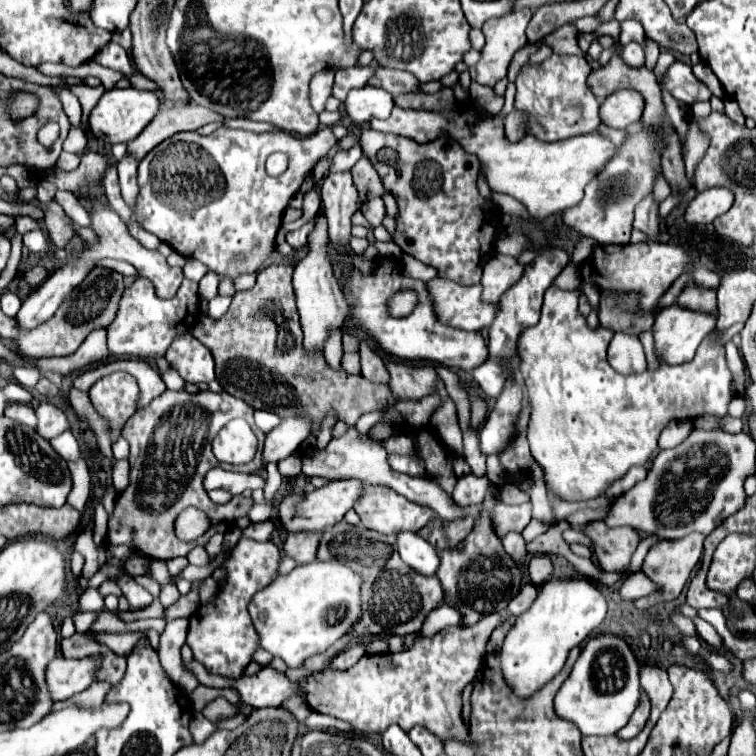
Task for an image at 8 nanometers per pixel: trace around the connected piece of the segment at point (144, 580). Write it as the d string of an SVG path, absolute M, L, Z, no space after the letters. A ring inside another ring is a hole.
M149 575L149 576L137 576L134 578L135 580L138 580L140 582L140 585L146 588L154 599L157 599L160 594L160 586L157 584L157 582Z

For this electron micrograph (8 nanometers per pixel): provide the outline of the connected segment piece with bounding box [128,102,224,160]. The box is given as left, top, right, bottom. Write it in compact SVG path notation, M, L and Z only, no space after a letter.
M194 102L188 106L174 106L166 112L160 112L158 116L154 116L154 120L144 128L144 132L138 138L134 138L132 142L128 142L128 152L132 152L140 160L166 138L170 138L178 132L198 130L200 126L204 126L208 122L224 122L224 118Z

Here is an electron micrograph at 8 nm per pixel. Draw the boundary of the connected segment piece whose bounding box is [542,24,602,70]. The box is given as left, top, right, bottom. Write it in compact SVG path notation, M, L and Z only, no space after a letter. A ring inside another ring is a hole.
M566 24L566 26L558 28L556 32L548 34L542 42L548 44L552 48L552 52L558 54L558 56L582 56L582 58L588 60L592 70L602 68L602 64L598 64L598 60L590 58L590 54L580 50L580 46L578 46L578 30L572 24Z

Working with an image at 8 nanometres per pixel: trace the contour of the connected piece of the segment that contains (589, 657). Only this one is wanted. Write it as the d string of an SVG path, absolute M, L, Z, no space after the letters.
M606 632L594 634L586 642L570 676L556 694L554 708L562 718L572 720L584 736L610 736L630 720L640 698L640 664L632 648L622 636Z

